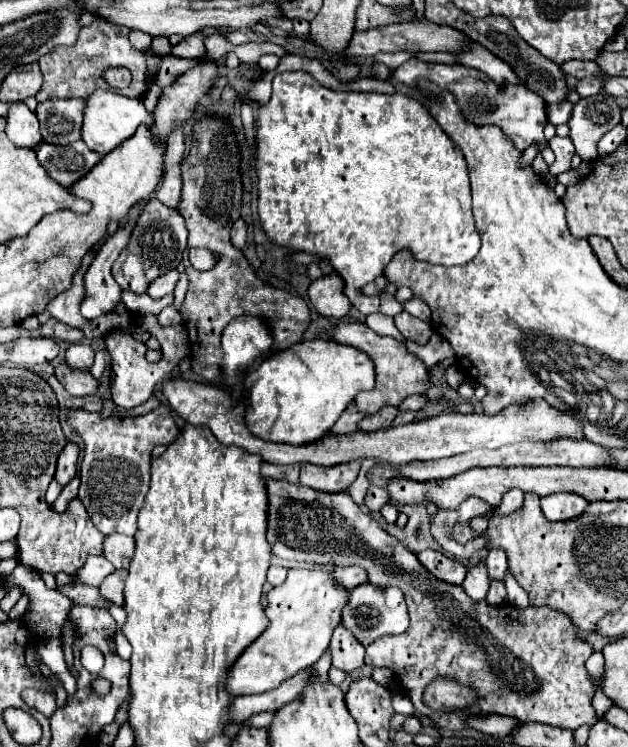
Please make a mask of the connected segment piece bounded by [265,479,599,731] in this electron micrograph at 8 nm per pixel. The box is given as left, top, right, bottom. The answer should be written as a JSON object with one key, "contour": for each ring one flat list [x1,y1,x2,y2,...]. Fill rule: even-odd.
{"contour":[[267,479,265,481,265,487,267,487,267,541,271,543,273,547,273,555,275,557,281,557,285,561,291,561,291,563,303,563,303,565,309,565,309,567,321,567,325,569,327,563,331,565,337,565,337,567,345,567,345,565,359,565,359,567,367,567,367,575,369,575,369,583,377,585,377,587,399,587,403,593,405,593,405,601,407,601,407,607,409,607,409,615,411,615,411,625,405,633,401,635,389,635,389,637,381,637,377,639,375,643,371,643,367,647,367,655,365,655,365,663,367,665,373,665,373,667,391,667,395,671,395,679,399,679,401,687,405,689,405,693,411,697,415,709,419,715,423,717,429,717,431,721,437,723,439,729,447,729,447,731,457,731,457,729,463,729,465,727,465,721,461,715,467,715,469,711,485,711,487,713,497,713,497,715,507,715,507,717,515,717,519,721,537,721,537,723,547,723,547,725,557,725,557,727,563,727,563,729,571,729,575,731,577,727,581,725,595,725,599,721,593,705,591,705,591,699,593,699,593,685,587,677,587,669,585,669,585,661,587,657,593,653,593,647,579,639,575,635,575,627,569,623,569,619,565,619,565,615,553,611,553,609,547,609,547,607,527,607,527,609,519,609,515,605,501,605,501,607,491,607,487,605,487,601,479,601,475,603,471,597,467,597,467,593,461,589,461,587,453,587,449,583,443,583,439,581,437,577,433,577,429,571,425,571,425,567,421,567,419,559,415,557,415,553,411,553,403,543,399,543,395,537,391,537,387,531,383,531,379,527,379,523,375,519,371,519,351,497,349,493,345,491,339,491,339,493,323,493,323,491,313,491,313,489,307,489,299,483,289,483,285,479],[437,677,449,677,449,679,455,679,457,683,463,683,465,687,469,687,475,695,477,695,477,701,473,703,473,707,469,709,453,709,451,713,449,711,435,711,427,705,423,705,423,691,425,687,437,679]]}

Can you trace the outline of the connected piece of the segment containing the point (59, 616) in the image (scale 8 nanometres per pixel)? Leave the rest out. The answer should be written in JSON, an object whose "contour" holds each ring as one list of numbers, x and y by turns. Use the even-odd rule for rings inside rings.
{"contour":[[17,565,11,573,7,575,1,575,1,583,3,583,3,589,9,591,11,587,19,587,21,593,29,599,29,605,27,605,27,611,23,615,23,623,29,631,33,631,37,637,41,639,53,639,53,637,61,637,61,629,63,629,63,623,67,619,67,613,69,613,69,599,65,599,65,595,61,595,59,591,53,591,53,589,47,589,45,583,41,581,39,573,35,573,31,567,27,565]]}

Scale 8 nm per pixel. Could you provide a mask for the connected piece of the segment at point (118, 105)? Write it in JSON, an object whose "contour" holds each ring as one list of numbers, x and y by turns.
{"contour":[[95,89,85,99,85,113,83,113,83,127,81,127,81,139,87,143,89,149,97,151,99,155,107,155,117,145,121,145,125,139,129,139,141,123,153,123,151,113,145,109,141,99,129,99,125,95]]}

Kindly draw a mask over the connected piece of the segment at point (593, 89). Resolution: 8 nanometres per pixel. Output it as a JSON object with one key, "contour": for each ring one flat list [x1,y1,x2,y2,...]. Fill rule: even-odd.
{"contour":[[581,79,577,83,577,93,581,97,591,97,591,95,597,95,601,91,601,83,597,83,597,79]]}

